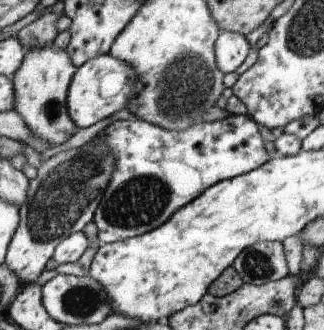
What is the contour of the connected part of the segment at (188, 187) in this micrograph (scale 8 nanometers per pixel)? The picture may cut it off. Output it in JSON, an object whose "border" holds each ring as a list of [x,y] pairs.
{"border":[[[230,114],[184,131],[164,129],[143,119],[118,120],[96,137],[102,138],[116,156],[112,180],[94,216],[101,244],[113,244],[159,228],[212,184],[252,171],[270,158],[255,122],[247,114]]]}

